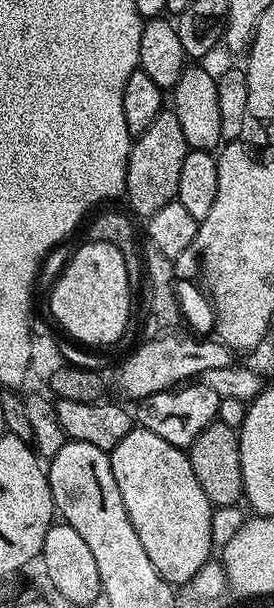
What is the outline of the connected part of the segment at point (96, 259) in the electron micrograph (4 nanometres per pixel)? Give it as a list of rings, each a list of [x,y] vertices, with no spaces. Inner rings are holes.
[[[87,240],[78,246],[76,255],[64,267],[62,282],[56,287],[55,313],[64,323],[67,338],[75,337],[86,345],[110,345],[126,333],[130,321],[130,281],[124,255],[112,243]]]

